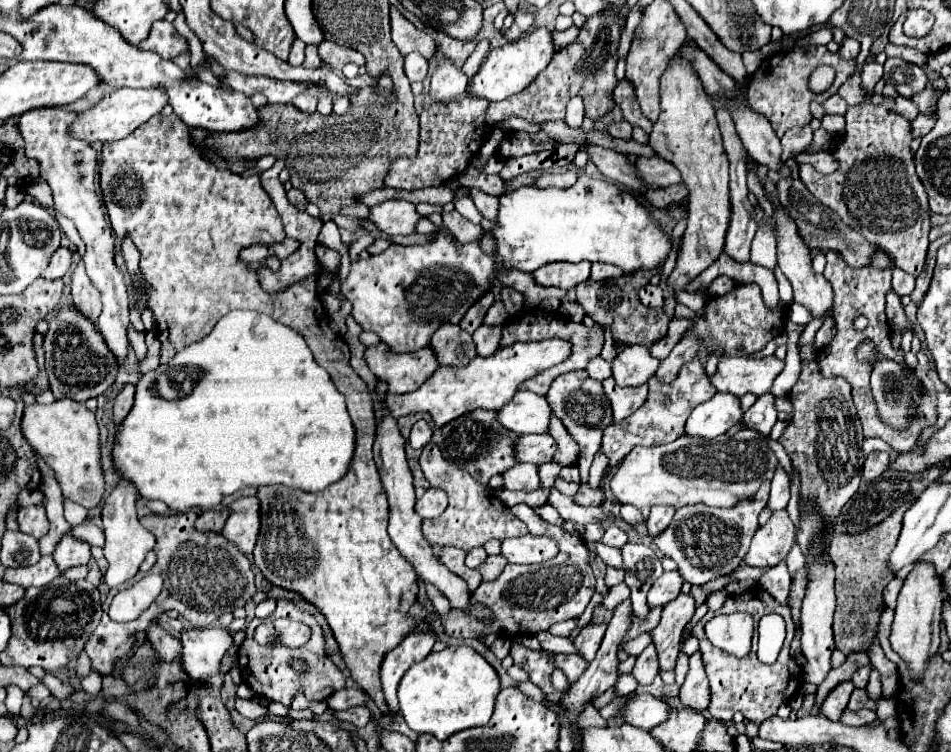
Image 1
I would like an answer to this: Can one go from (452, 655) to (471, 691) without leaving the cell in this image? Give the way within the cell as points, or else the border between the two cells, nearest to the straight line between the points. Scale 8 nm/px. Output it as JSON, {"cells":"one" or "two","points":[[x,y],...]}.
{"cells":"one","points":[[465,673]]}

